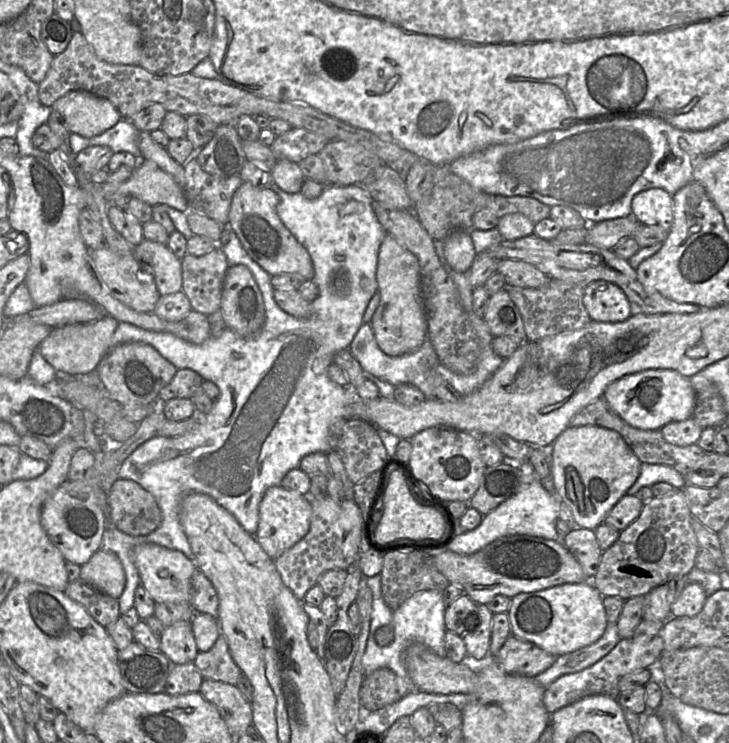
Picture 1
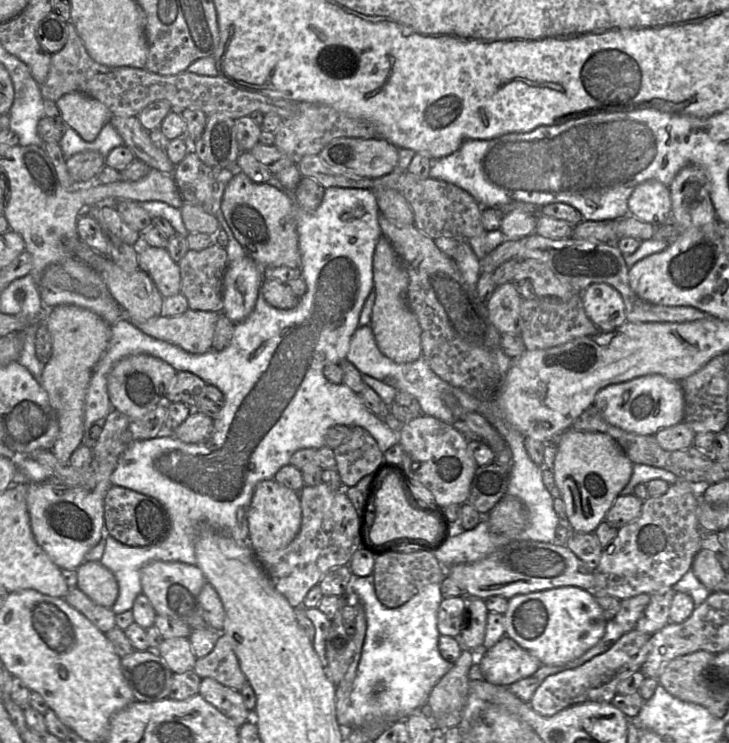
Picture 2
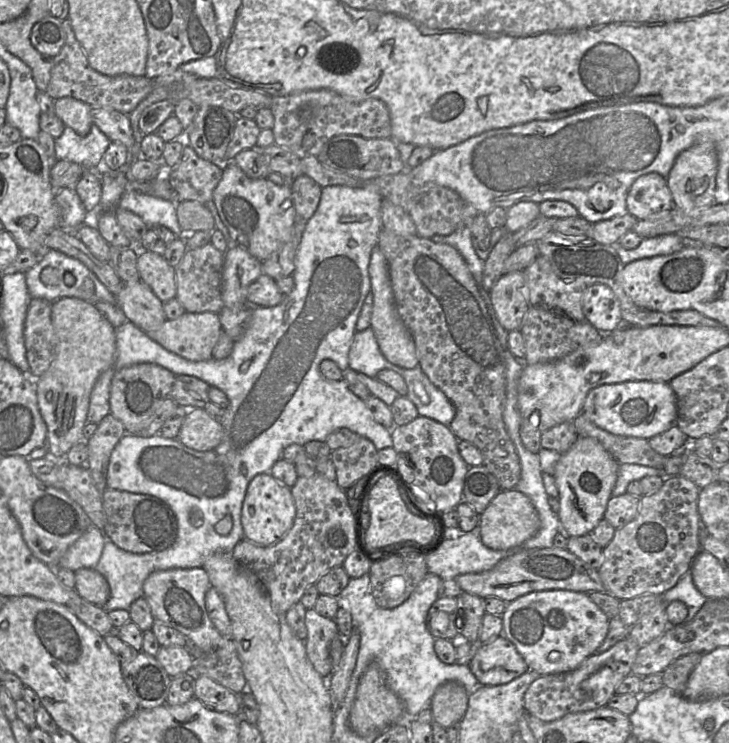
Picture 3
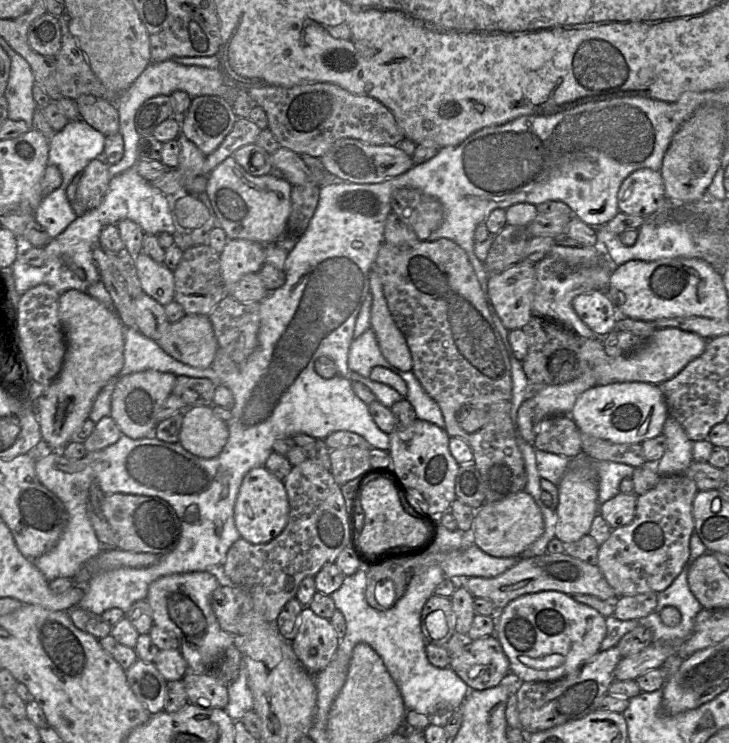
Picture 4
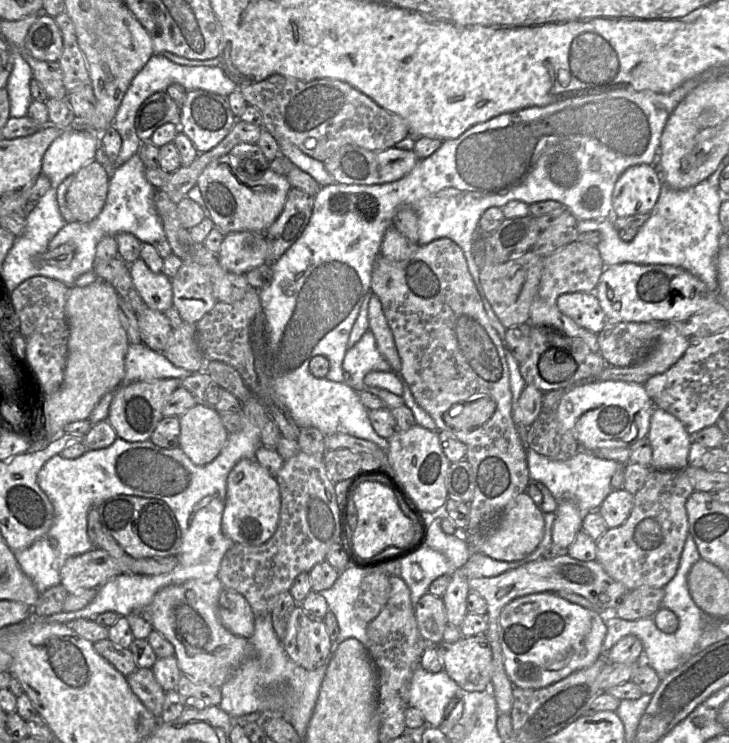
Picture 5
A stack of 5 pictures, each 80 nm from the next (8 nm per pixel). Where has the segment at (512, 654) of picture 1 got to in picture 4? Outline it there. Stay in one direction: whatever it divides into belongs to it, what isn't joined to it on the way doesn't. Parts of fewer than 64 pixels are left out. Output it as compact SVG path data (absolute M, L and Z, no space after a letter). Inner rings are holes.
M495 635L471 640L460 652L451 653L449 667L473 690L498 686L511 673L509 659Z

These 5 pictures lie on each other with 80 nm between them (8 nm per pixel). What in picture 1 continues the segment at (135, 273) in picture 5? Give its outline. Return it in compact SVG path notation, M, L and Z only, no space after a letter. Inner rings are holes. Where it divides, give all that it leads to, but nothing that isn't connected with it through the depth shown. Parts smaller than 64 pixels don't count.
M143 239L134 248L134 254L141 267L154 276L161 296L181 291L181 259L175 256L167 244Z

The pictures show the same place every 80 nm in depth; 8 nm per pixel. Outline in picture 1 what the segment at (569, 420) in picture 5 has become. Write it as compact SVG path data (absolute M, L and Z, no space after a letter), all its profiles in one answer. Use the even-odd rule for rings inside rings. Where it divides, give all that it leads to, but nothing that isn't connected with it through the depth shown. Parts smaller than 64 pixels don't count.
M648 369L612 382L602 397L629 425L643 430L657 430L668 423L691 418L695 408L696 391L690 379L675 370Z

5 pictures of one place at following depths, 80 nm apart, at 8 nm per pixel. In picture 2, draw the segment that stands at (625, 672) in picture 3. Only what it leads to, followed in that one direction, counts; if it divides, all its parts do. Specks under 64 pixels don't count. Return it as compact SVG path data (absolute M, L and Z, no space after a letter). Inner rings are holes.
M633 629L626 632L606 652L584 664L548 676L536 689L530 706L542 716L553 716L561 710L584 702L611 702L617 694L619 682L641 669L648 654L651 635Z

